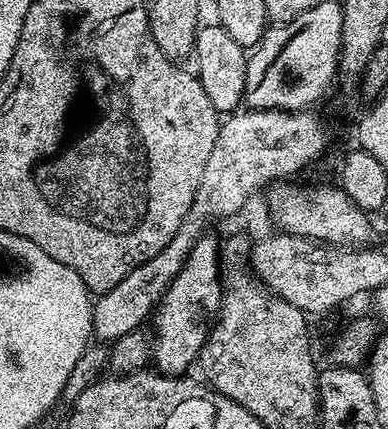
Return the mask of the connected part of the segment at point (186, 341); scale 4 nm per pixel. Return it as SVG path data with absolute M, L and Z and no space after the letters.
M204 234L196 240L189 250L187 261L173 278L173 282L165 290L153 311L155 320L155 336L153 332L153 364L158 371L168 376L178 376L188 371L187 367L194 365L199 358L201 346L205 346L211 325L219 315L219 307L223 301L223 282L221 279L221 240L220 237Z

